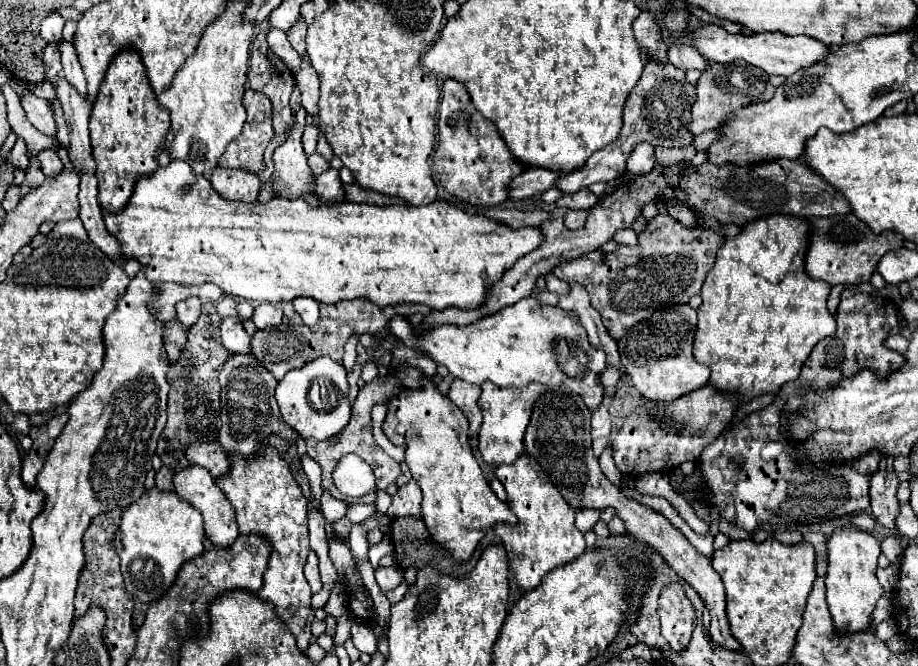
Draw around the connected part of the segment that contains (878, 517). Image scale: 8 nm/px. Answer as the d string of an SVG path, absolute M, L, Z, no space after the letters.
M881 469L871 477L871 515L879 525L887 529L895 529L895 519L899 515L899 501L895 497L897 487L899 479L891 469Z

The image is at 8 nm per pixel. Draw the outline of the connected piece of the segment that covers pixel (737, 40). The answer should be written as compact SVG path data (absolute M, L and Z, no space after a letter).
M703 25L693 31L691 35L693 45L697 51L715 63L731 63L733 59L743 59L749 65L755 65L763 69L767 75L783 75L789 77L799 69L805 69L809 65L815 65L823 61L829 55L829 47L817 39L809 39L805 35L789 37L783 33L755 33L755 35L731 35L719 25Z

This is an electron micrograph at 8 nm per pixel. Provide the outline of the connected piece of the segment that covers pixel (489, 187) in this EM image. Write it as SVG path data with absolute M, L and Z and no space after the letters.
M445 79L443 95L439 103L437 121L437 145L433 151L433 169L439 183L457 199L493 207L501 205L509 197L511 181L521 175L527 167L519 163L507 149L497 127L489 123L471 103L471 97L463 83L457 79Z

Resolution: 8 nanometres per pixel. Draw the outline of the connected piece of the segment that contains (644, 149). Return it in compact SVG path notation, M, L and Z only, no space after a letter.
M641 143L633 149L633 153L629 155L627 161L627 171L633 175L645 175L649 171L653 171L655 167L655 155L653 155L653 145L649 143Z

